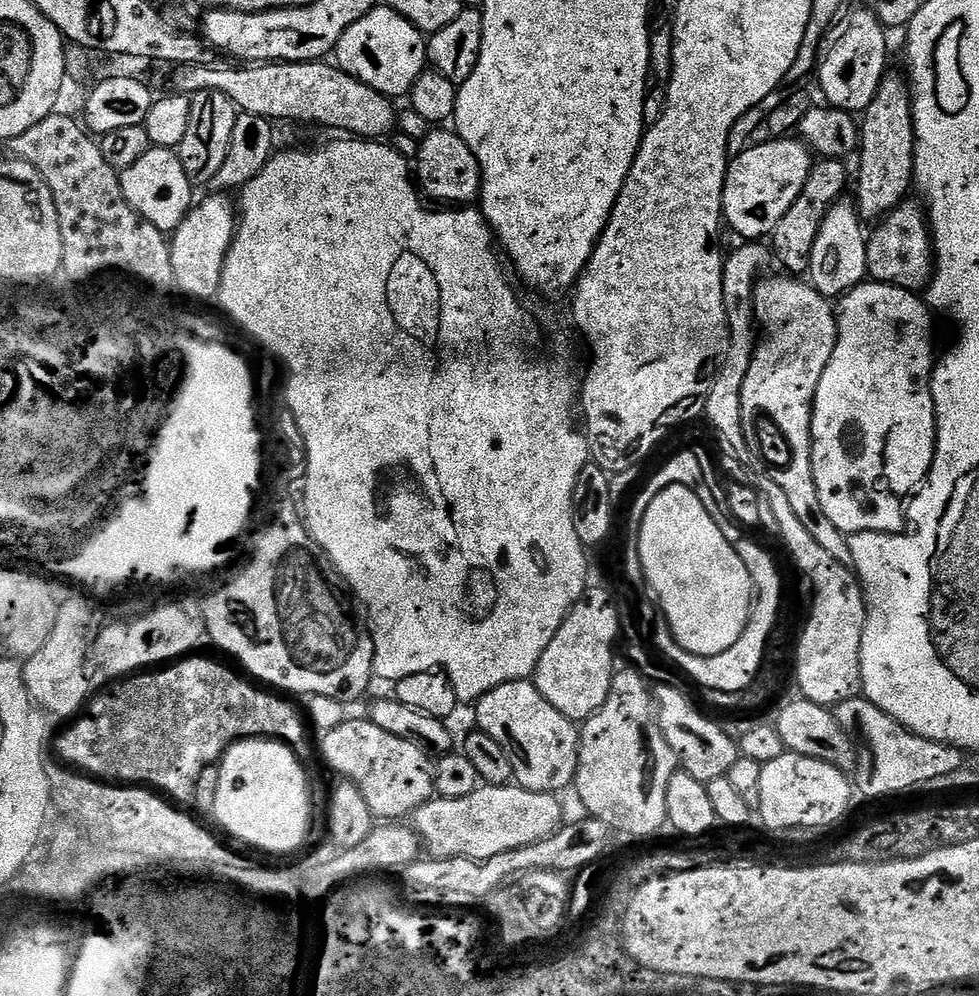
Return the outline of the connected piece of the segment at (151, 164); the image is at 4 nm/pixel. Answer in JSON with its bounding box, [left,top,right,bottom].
[120,147,194,234]

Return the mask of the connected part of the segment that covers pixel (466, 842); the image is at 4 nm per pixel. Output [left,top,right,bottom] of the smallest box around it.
[410,783,565,860]

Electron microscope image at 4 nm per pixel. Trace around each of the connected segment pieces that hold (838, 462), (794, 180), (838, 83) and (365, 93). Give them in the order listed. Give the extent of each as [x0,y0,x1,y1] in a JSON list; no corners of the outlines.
[[812,282,936,534],[723,138,814,242],[818,16,889,114],[172,62,397,138]]

